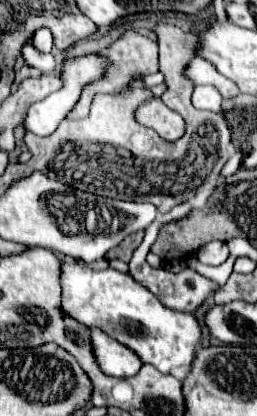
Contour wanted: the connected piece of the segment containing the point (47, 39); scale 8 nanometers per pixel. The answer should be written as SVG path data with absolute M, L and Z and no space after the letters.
M40 28L34 38L32 38L34 46L38 48L38 52L50 52L52 50L52 34L48 32L48 28Z

